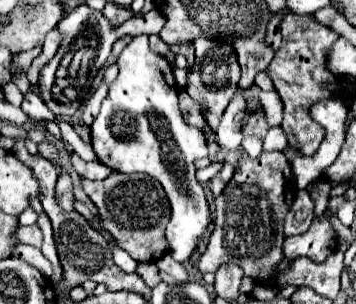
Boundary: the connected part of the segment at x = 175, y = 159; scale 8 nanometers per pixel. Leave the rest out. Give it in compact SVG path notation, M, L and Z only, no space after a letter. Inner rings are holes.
M135 37L119 55L119 75L109 87L99 117L91 125L93 149L99 161L119 173L147 173L157 179L171 203L173 215L167 225L169 251L175 261L191 257L205 227L211 221L207 199L201 183L195 179L193 161L207 157L207 141L201 129L185 123L179 103L171 65L149 49L149 37Z

